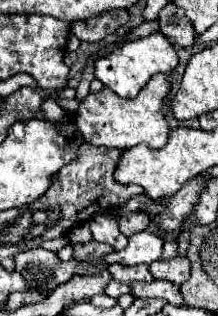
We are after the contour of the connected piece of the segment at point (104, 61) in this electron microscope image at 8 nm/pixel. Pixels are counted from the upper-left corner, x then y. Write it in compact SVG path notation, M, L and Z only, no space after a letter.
M155 32L155 34L147 36L147 38L141 38L141 40L135 40L135 42L127 42L121 48L117 48L113 54L109 54L105 58L99 58L95 62L95 76L107 88L111 88L117 96L133 98L147 84L147 80L153 74L159 74L159 72L169 74L175 66L177 66L175 48L171 46L171 42L161 32Z

